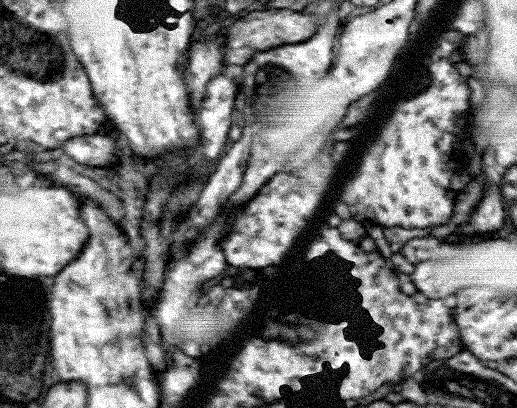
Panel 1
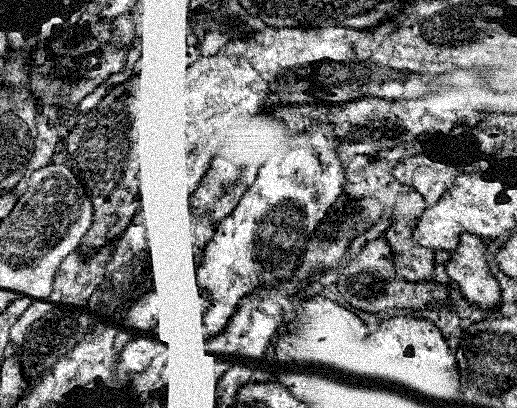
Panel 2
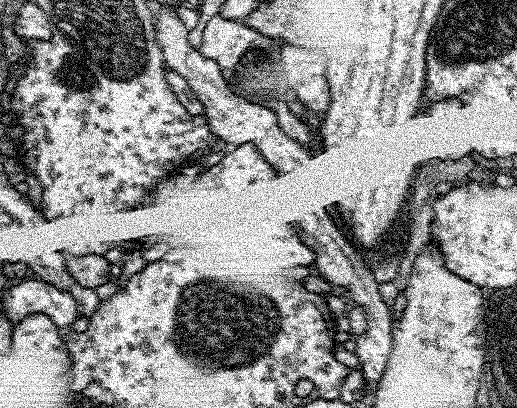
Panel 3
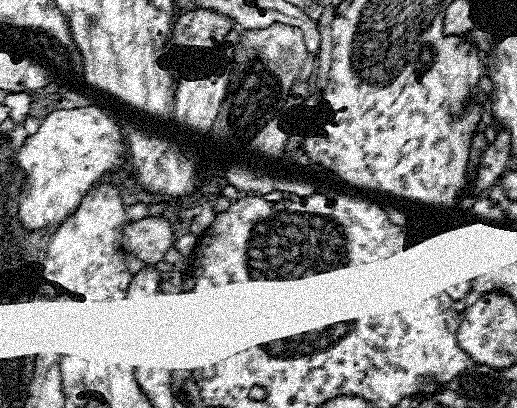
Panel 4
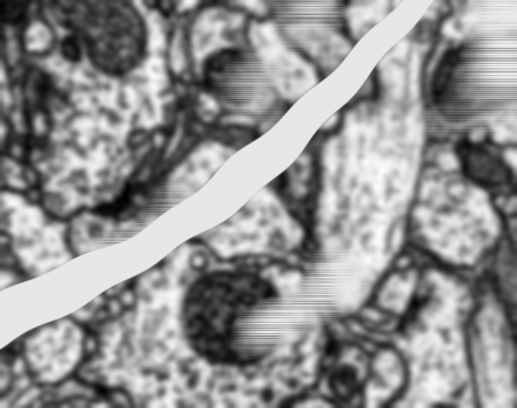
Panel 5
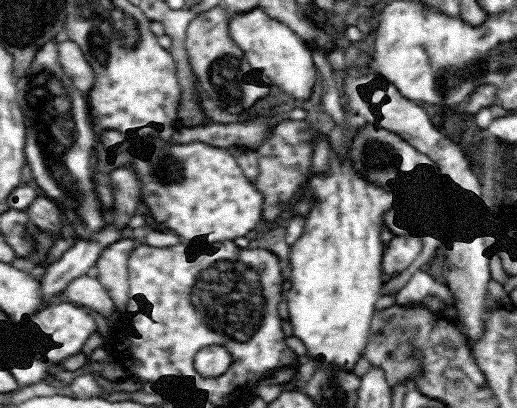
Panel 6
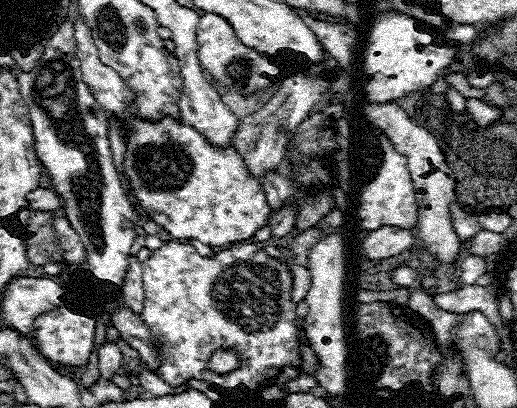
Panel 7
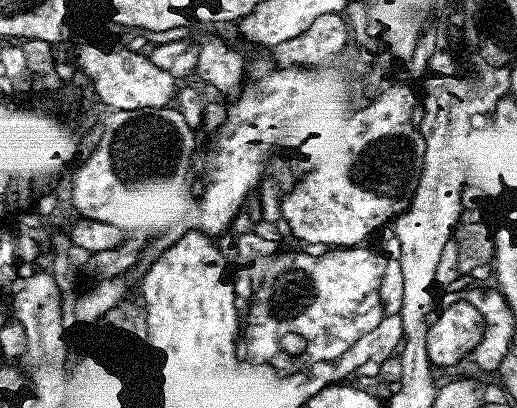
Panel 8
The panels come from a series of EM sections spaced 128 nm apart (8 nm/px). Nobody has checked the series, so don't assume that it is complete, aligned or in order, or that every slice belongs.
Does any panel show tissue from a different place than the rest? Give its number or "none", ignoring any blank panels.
2

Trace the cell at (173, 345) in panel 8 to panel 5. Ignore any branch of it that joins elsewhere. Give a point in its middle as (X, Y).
(368, 176)

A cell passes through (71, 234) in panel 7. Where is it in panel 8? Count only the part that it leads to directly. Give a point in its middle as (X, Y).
(447, 273)

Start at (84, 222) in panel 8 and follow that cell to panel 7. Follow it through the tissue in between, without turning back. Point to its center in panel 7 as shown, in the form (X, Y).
(386, 242)

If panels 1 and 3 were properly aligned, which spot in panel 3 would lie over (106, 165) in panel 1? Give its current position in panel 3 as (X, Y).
(428, 176)

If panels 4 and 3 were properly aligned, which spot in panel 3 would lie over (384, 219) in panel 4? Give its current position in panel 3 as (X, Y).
(141, 283)

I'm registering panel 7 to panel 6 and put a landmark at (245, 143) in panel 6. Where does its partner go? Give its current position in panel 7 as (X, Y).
(262, 144)

